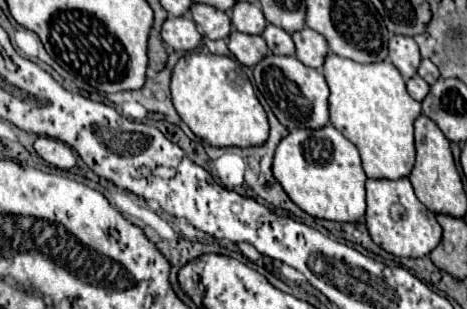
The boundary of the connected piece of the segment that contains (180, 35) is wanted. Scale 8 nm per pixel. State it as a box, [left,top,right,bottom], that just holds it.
[161,16,203,52]

